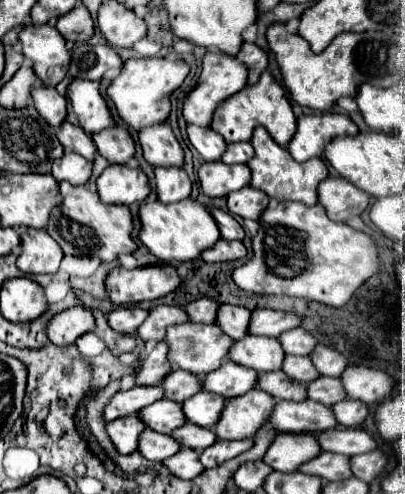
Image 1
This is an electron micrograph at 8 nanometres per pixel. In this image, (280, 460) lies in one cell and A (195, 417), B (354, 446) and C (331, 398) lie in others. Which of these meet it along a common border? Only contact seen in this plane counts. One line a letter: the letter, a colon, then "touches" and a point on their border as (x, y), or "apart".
A: apart
B: touches (318, 442)
C: apart

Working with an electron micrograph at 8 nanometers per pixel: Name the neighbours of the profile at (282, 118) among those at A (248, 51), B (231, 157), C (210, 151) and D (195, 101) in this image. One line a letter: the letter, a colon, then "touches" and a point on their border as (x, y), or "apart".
A: touches (258, 79)
B: touches (239, 141)
C: touches (219, 134)
D: touches (224, 100)

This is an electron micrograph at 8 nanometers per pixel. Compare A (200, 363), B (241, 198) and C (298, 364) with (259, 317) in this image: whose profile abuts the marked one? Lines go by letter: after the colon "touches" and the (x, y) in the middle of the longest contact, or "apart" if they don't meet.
A: apart
B: apart
C: apart

